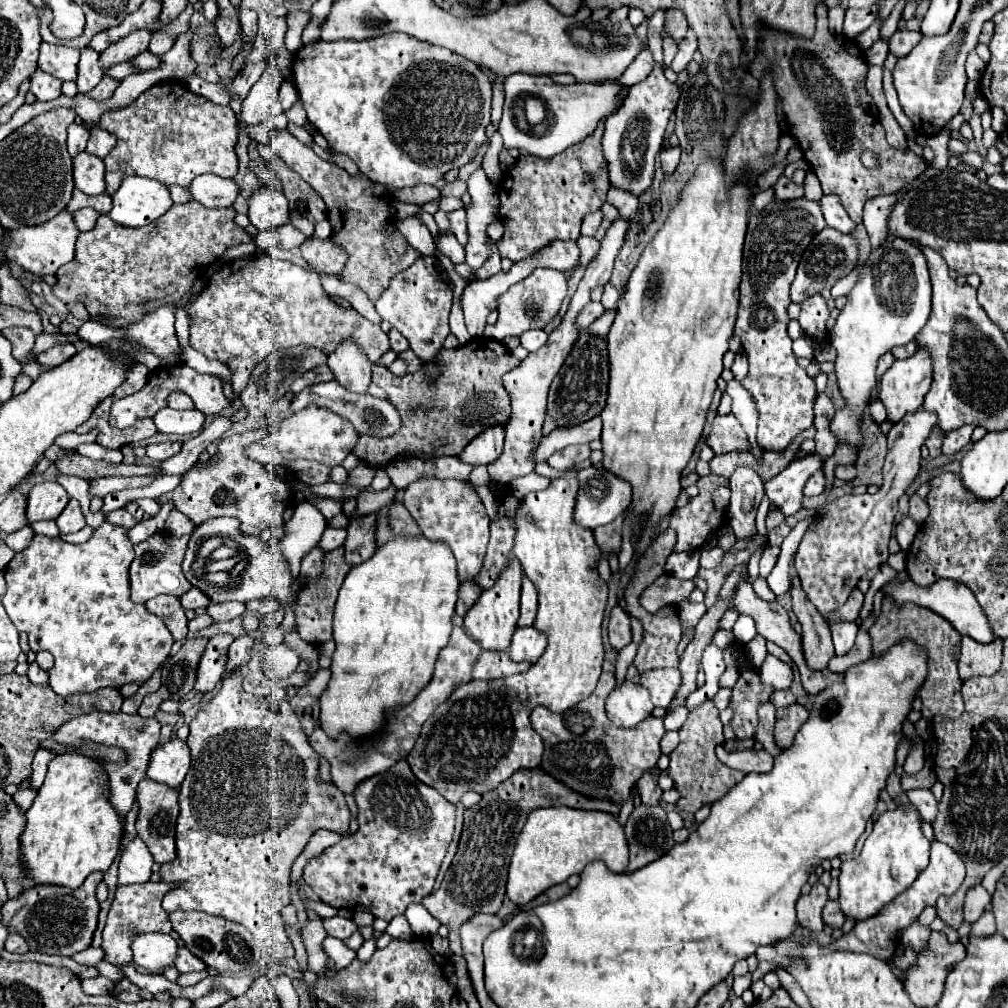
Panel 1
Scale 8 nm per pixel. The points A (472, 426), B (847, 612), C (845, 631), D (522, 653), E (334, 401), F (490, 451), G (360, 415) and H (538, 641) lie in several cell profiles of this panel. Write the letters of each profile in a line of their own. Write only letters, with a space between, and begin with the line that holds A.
A
B
C
D H
E G
F

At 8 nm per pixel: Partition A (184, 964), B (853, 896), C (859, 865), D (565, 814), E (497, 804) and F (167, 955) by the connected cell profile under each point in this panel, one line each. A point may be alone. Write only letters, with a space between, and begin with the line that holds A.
A
B C
D
E
F

